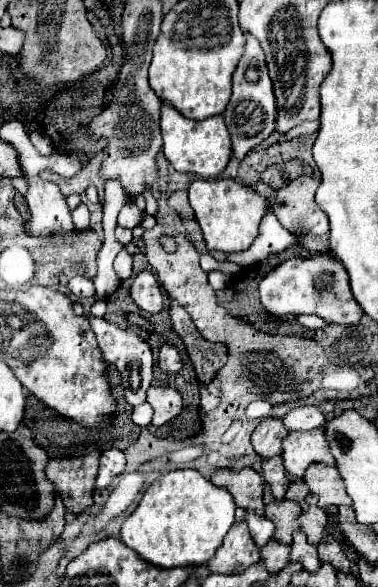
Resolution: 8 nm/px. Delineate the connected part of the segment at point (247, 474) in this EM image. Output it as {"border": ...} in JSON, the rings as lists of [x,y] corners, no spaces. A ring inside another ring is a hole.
{"border":[[[221,468],[213,472],[211,482],[215,486],[227,488],[239,508],[247,508],[257,514],[263,514],[265,508],[261,502],[263,478],[253,468],[243,468],[241,472],[231,472],[229,468]]]}

